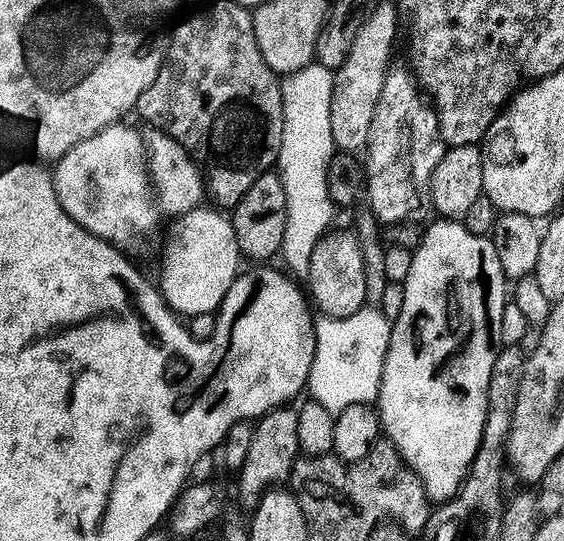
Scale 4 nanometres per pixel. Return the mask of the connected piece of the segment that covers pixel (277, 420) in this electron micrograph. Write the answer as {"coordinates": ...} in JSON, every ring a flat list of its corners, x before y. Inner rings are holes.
{"coordinates":[[287,406,277,407,261,415,255,420,250,449,246,452,246,461,241,465,238,478,240,478,240,499,248,509,255,507,256,502,264,496,265,491,273,490,277,485,289,478,292,467,301,454,298,445,298,417,296,411]]}

